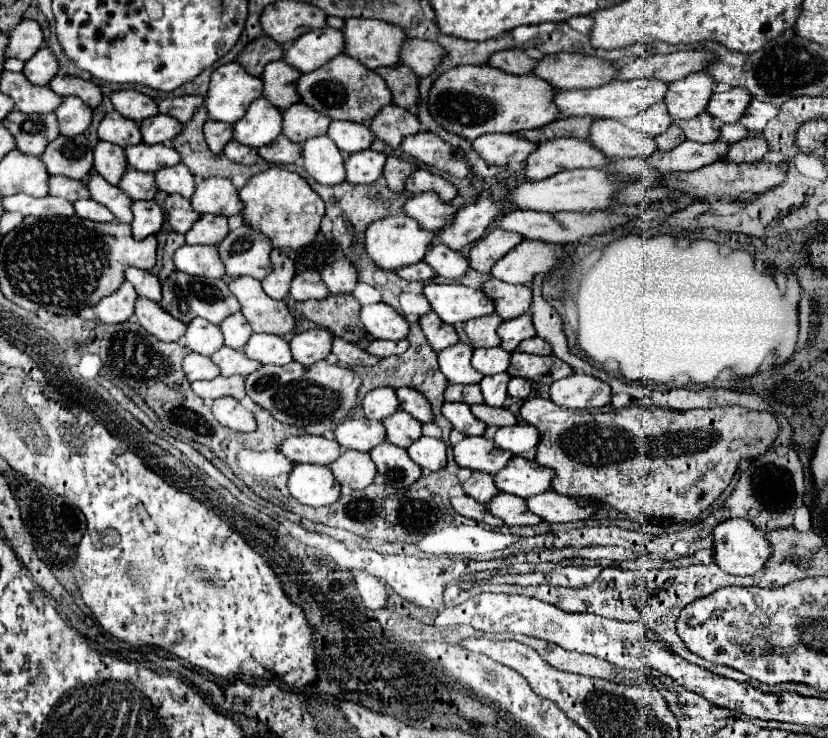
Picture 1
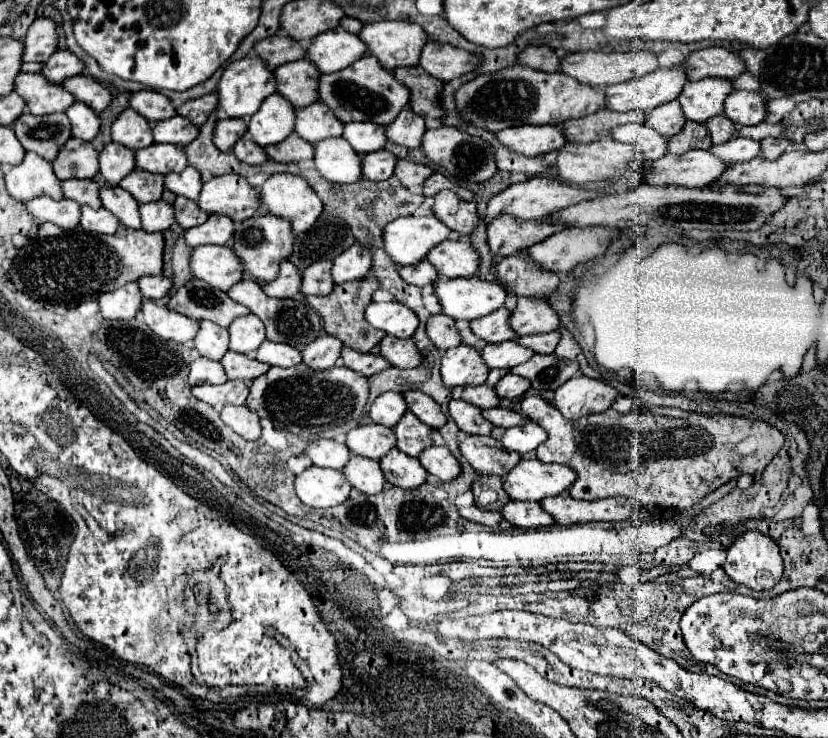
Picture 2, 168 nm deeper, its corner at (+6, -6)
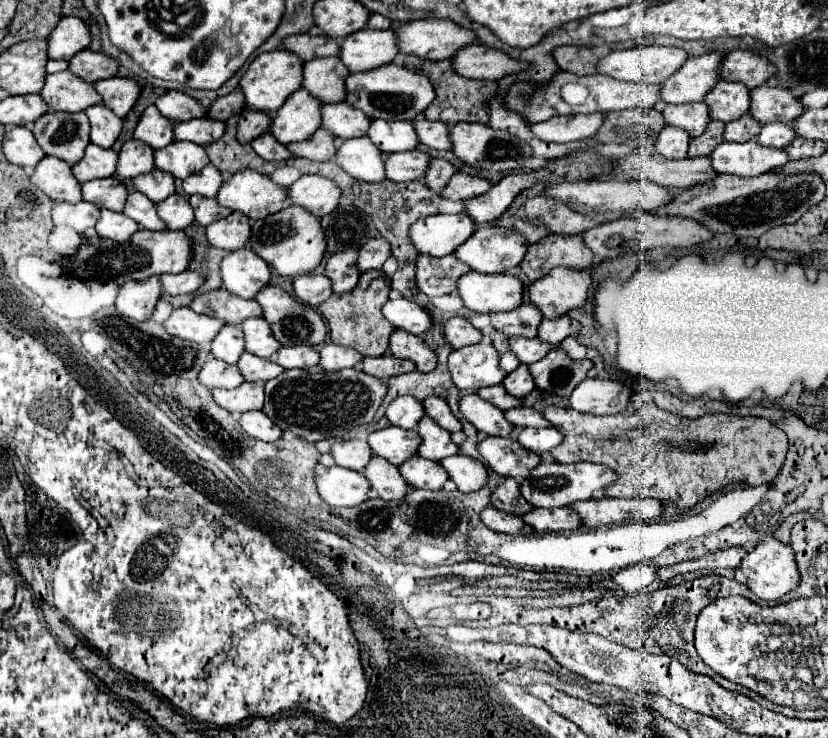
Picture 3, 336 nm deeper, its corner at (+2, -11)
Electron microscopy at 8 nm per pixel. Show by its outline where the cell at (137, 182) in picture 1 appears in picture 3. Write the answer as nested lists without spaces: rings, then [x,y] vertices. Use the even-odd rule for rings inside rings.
[[[158,169],[138,175],[136,179],[132,179],[132,183],[134,183],[134,189],[148,195],[152,203],[160,203],[174,193],[174,177]]]

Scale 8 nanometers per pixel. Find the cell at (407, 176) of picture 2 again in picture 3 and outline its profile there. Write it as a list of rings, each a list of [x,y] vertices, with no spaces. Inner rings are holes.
[[[432,159],[424,175],[424,183],[430,187],[430,191],[440,191],[454,173],[456,167],[450,165],[446,159]]]

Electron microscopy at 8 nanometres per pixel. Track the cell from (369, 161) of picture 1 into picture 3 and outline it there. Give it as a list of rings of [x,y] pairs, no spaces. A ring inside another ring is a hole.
[[[404,151],[404,153],[390,153],[384,159],[386,179],[390,181],[414,181],[424,177],[430,157],[420,151]]]

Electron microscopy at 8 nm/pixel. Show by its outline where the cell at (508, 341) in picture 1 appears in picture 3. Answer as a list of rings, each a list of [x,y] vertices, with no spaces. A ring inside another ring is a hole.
[[[558,267],[550,275],[534,281],[528,293],[532,305],[538,307],[544,319],[556,319],[558,315],[566,315],[570,309],[584,307],[590,285],[590,269],[570,271]]]

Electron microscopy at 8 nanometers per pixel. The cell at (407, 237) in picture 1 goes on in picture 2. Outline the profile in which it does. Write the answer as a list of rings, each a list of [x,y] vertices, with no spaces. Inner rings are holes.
[[[404,216],[384,228],[384,246],[396,264],[418,264],[428,250],[450,236],[450,228],[436,216]]]

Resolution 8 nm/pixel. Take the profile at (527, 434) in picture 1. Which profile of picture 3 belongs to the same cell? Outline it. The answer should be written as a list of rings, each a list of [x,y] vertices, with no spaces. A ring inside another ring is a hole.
[[[546,427],[546,429],[522,429],[522,433],[518,435],[518,443],[534,453],[544,453],[554,449],[556,445],[562,443],[562,433],[556,431],[554,427]]]

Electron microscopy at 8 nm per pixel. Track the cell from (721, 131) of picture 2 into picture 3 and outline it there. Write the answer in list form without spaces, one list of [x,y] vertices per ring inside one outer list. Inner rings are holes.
[[[744,115],[736,121],[726,123],[724,127],[724,141],[732,141],[732,143],[744,143],[754,139],[760,133],[760,123],[750,119],[750,115]]]

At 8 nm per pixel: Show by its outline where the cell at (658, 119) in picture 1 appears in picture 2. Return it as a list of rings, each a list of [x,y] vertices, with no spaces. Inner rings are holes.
[[[678,100],[656,106],[654,110],[648,112],[648,120],[646,120],[648,126],[658,130],[666,138],[676,136],[682,130],[684,122],[686,122],[686,118],[684,118],[684,112],[682,112],[682,106]]]

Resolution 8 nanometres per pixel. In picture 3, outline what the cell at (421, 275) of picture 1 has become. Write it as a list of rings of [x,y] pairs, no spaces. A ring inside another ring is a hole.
[[[420,255],[416,263],[416,285],[428,297],[448,295],[456,291],[456,281],[470,269],[454,255],[430,257]]]

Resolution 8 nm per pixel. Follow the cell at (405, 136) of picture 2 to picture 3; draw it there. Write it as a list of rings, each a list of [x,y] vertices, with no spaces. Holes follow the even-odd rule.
[[[418,117],[418,119],[414,119],[414,131],[422,145],[426,145],[430,149],[450,149],[448,127],[444,123]]]

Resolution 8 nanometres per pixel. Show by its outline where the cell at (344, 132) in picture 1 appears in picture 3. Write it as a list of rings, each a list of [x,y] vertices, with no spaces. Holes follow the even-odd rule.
[[[376,119],[374,123],[370,123],[366,137],[370,137],[372,143],[384,155],[396,153],[396,151],[410,151],[418,145],[418,137],[416,137],[410,121]]]

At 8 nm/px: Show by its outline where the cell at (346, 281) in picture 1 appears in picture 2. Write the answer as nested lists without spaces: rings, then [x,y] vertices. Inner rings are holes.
[[[354,244],[334,260],[332,278],[336,284],[348,280],[362,280],[370,272],[370,266],[372,266],[370,250],[362,244]]]

